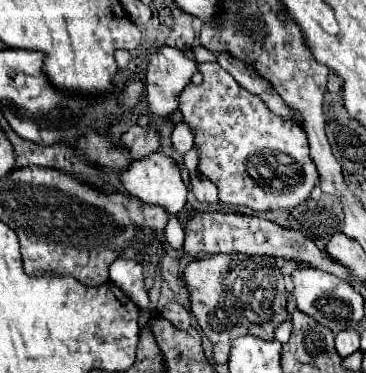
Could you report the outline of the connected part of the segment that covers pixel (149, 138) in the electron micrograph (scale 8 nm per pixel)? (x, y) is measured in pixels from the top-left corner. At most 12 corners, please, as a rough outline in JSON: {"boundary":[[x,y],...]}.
{"boundary":[[134,125],[116,147],[130,159],[142,159],[160,149],[158,133]]}

